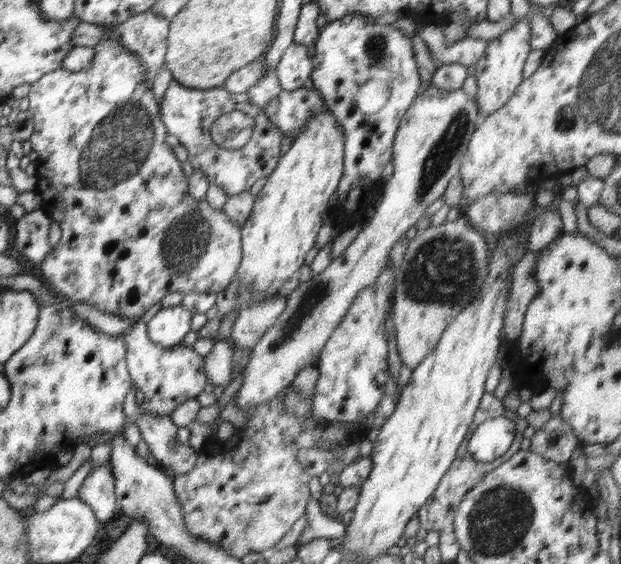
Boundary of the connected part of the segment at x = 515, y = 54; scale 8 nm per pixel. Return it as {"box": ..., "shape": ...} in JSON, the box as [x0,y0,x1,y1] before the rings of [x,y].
{"box":[475,20,531,119],"shape":[[[511,20],[509,30],[505,34],[489,41],[485,54],[475,63],[475,77],[477,78],[478,93],[476,104],[481,119],[489,117],[498,109],[503,108],[507,101],[511,100],[515,90],[521,82],[525,61],[531,53],[531,26],[529,20]]]}

